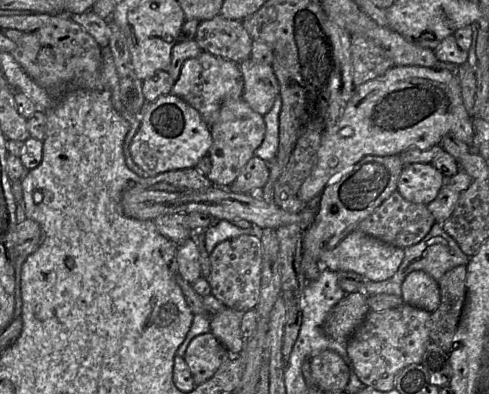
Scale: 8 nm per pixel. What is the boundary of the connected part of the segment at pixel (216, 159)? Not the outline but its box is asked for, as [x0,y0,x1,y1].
[207,99,266,187]

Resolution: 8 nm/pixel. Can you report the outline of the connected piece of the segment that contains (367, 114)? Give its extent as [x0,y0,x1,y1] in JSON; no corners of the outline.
[298,66,473,203]

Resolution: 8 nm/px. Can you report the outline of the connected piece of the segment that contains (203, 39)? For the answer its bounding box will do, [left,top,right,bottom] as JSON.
[194,15,253,64]

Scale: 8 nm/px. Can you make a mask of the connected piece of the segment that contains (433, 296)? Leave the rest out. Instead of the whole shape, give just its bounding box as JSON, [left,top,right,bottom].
[402,271,440,313]

